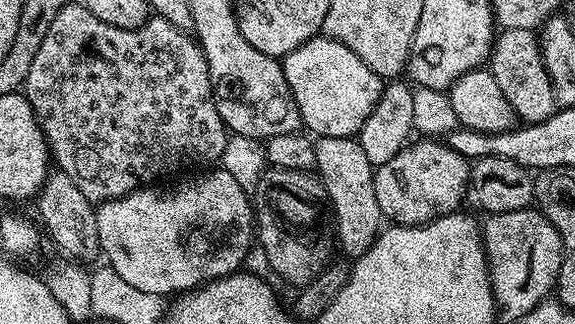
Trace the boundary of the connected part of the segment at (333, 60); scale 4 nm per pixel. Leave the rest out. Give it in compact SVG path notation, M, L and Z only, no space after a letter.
M326 36L310 38L281 59L283 75L299 109L299 121L319 138L355 138L369 119L385 87L379 78L345 44Z

